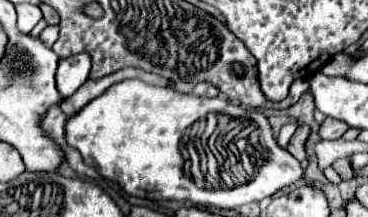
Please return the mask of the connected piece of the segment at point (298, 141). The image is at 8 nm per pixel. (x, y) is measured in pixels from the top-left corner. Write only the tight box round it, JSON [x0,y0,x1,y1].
[293,125,309,161]

